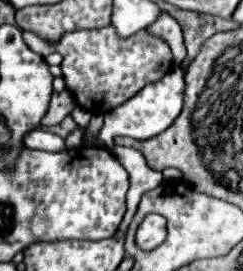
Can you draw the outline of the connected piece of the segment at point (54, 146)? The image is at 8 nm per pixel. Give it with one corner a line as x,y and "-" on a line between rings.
33,129
25,135
23,145
29,149
41,149
41,151
61,151
65,149
65,141
59,135
53,135
43,129

